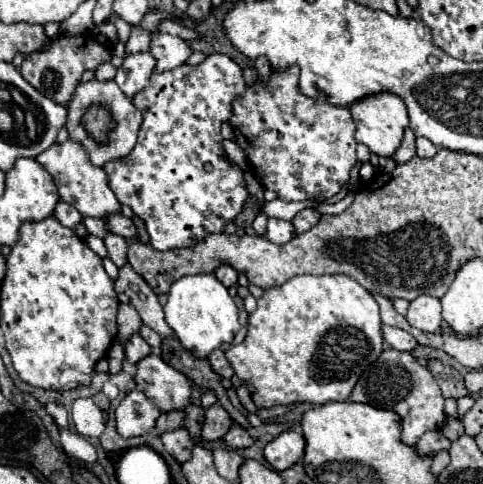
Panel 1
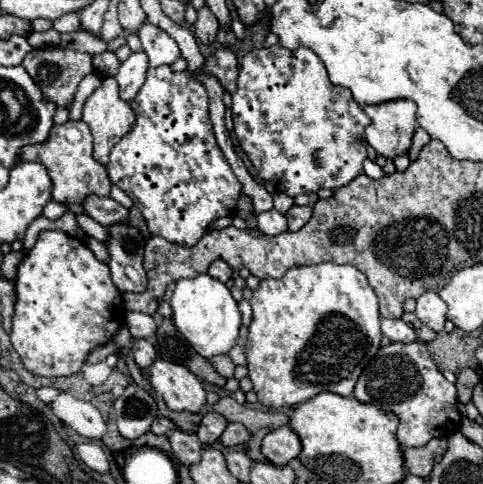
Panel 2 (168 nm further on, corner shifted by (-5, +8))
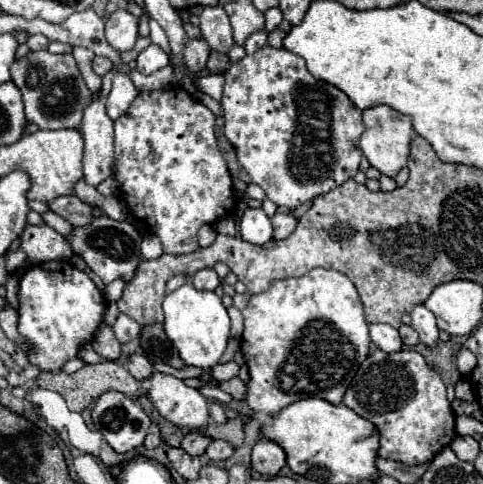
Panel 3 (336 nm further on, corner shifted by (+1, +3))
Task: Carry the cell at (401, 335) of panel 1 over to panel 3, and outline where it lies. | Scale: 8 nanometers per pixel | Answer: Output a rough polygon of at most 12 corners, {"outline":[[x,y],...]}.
{"outline":[[370,325],[370,339],[384,353],[402,349],[398,331]]}

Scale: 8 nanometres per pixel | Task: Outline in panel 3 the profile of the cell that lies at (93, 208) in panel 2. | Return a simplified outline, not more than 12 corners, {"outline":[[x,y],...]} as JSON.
{"outline":[[76,195],[56,197],[50,211],[72,225],[94,219],[92,207]]}

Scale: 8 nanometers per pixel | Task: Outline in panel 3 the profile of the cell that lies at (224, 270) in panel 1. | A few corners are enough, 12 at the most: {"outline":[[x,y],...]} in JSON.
{"outline":[[200,269],[192,277],[196,289],[214,291],[220,279],[214,269]]}

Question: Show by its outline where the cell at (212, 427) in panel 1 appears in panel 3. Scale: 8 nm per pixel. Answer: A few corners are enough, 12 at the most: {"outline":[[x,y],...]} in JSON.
{"outline":[[198,431],[184,435],[180,447],[196,457],[204,455],[212,439]]}

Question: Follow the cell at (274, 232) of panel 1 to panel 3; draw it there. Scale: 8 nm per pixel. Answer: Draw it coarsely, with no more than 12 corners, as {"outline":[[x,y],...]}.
{"outline":[[248,207],[240,237],[252,245],[272,239],[272,223],[262,209]]}

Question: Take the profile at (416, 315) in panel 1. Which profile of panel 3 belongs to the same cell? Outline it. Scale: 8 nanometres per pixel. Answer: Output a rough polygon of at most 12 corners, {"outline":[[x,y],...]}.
{"outline":[[416,305],[412,327],[426,347],[436,347],[434,313]]}

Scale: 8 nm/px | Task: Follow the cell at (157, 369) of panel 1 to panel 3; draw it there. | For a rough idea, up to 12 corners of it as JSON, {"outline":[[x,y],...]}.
{"outline":[[154,373],[148,397],[180,429],[210,423],[206,397],[178,377]]}

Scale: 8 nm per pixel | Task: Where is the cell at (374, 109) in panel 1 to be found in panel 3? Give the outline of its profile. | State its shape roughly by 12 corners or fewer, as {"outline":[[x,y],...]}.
{"outline":[[388,105],[364,111],[364,157],[394,179],[406,165],[412,119]]}

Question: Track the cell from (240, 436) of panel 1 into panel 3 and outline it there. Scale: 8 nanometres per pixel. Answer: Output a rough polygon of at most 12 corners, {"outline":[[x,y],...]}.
{"outline":[[212,441],[206,459],[222,461],[232,457],[234,447],[226,441]]}

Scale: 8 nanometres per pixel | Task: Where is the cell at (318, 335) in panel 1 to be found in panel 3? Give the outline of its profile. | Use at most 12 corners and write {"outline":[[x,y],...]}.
{"outline":[[274,281],[244,313],[254,413],[342,403],[370,349],[354,283]]}

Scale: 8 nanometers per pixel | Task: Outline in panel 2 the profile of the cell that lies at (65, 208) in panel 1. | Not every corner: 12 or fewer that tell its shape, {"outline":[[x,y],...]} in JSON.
{"outline":[[50,200],[44,206],[48,220],[58,220],[68,212],[66,204]]}

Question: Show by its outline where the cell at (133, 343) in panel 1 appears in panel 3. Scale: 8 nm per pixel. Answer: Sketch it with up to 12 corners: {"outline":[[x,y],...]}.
{"outline":[[138,353],[128,357],[128,371],[138,381],[154,373],[150,361]]}

